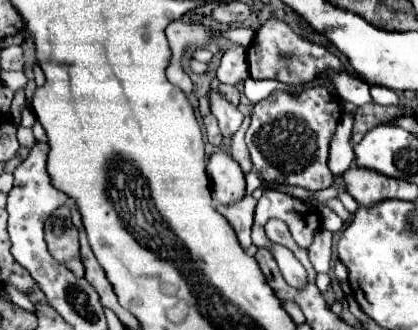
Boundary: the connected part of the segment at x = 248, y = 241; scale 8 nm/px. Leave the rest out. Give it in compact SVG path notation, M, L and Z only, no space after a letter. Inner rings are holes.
M245 196L243 200L235 204L215 204L215 208L227 218L227 222L233 226L239 244L243 248L249 248L252 244L251 230L253 225L253 212L255 212L257 200L253 196Z

